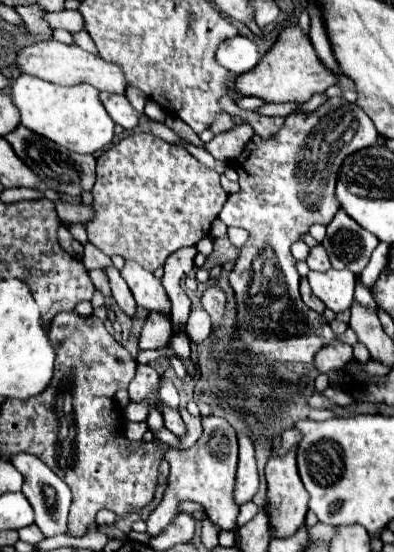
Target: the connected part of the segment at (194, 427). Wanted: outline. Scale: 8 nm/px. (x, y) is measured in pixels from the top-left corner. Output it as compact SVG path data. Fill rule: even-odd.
M181 409L181 417L183 417L183 421L185 421L187 433L179 439L179 447L181 447L181 449L187 449L187 447L191 447L191 445L199 439L199 435L203 433L203 427L201 427L201 417L189 415L187 409Z

